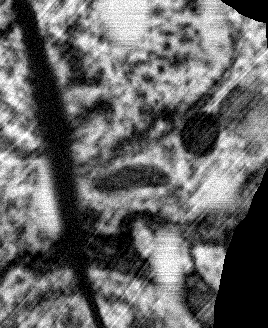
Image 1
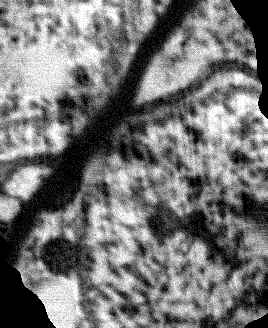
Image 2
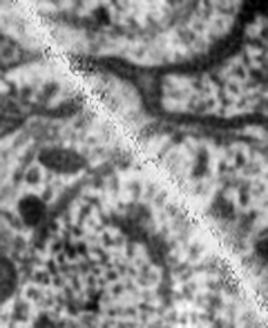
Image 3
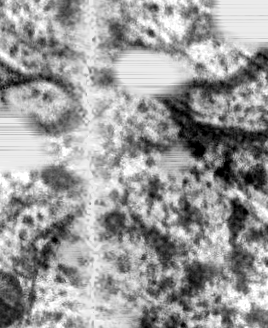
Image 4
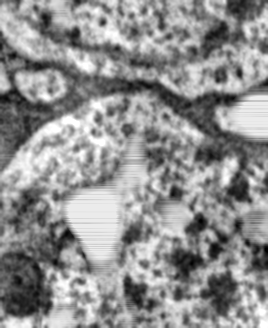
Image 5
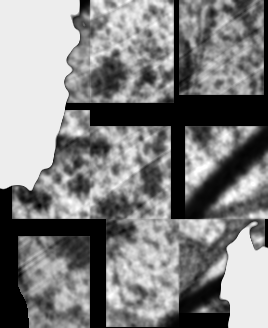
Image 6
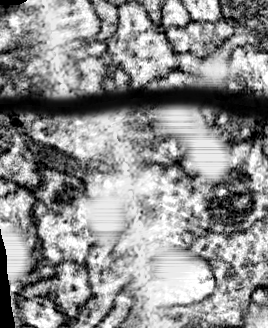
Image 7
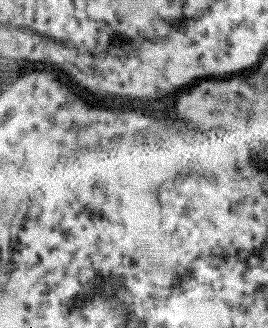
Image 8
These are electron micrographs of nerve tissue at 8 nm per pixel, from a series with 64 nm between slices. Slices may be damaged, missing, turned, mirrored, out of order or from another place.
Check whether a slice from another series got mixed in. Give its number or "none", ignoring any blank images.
7

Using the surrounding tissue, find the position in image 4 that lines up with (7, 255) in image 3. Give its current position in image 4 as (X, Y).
(11, 276)

